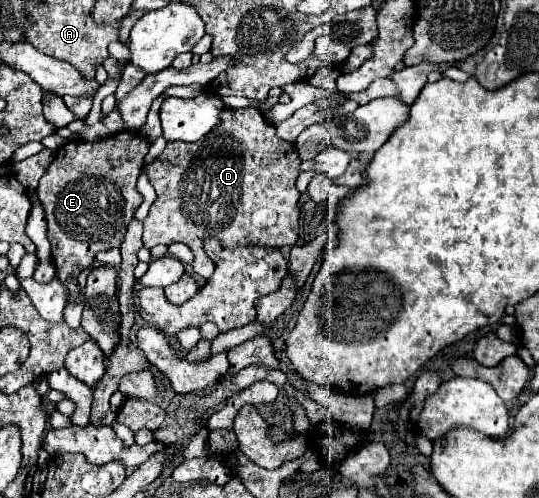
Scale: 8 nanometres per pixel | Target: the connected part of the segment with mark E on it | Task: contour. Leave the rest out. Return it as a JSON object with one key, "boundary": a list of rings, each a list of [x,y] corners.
{"boundary":[[[121,130],[117,134],[111,134],[105,140],[99,142],[83,142],[83,140],[71,140],[65,142],[57,152],[39,180],[37,196],[43,202],[47,224],[49,224],[49,242],[51,242],[51,256],[55,260],[57,276],[69,284],[69,296],[77,290],[77,276],[95,260],[95,254],[101,250],[109,250],[115,246],[121,246],[127,226],[133,220],[133,214],[137,206],[143,202],[143,196],[137,192],[137,178],[141,172],[141,166],[145,162],[145,156],[149,152],[149,142],[141,132],[133,130]]]}

